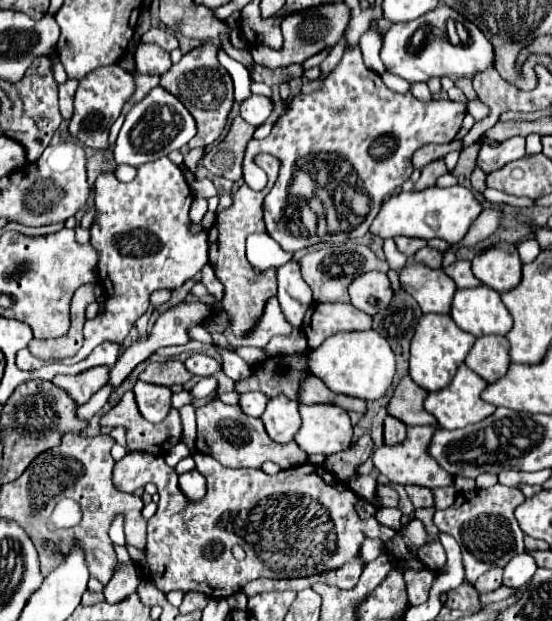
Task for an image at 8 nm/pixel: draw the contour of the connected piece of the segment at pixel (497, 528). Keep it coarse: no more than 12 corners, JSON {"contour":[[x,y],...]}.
{"contour":[[519,488],[457,494],[435,512],[467,582],[521,554]]}

